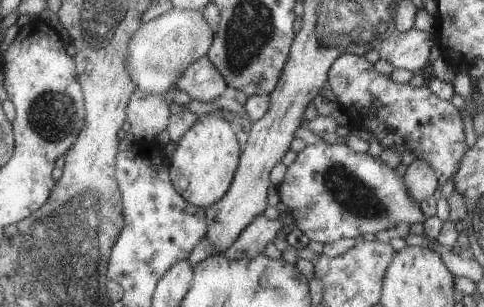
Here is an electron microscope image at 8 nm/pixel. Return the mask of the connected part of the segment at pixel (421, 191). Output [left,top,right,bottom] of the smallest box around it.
[402,159,438,203]

